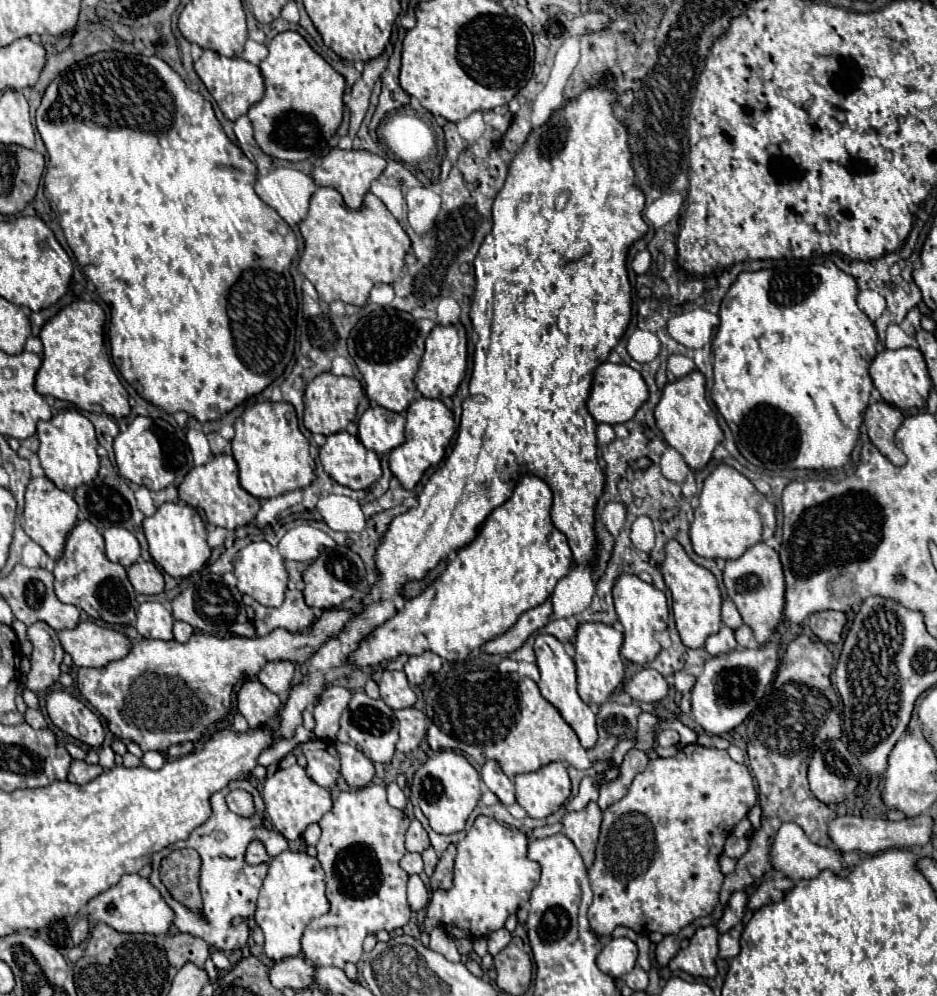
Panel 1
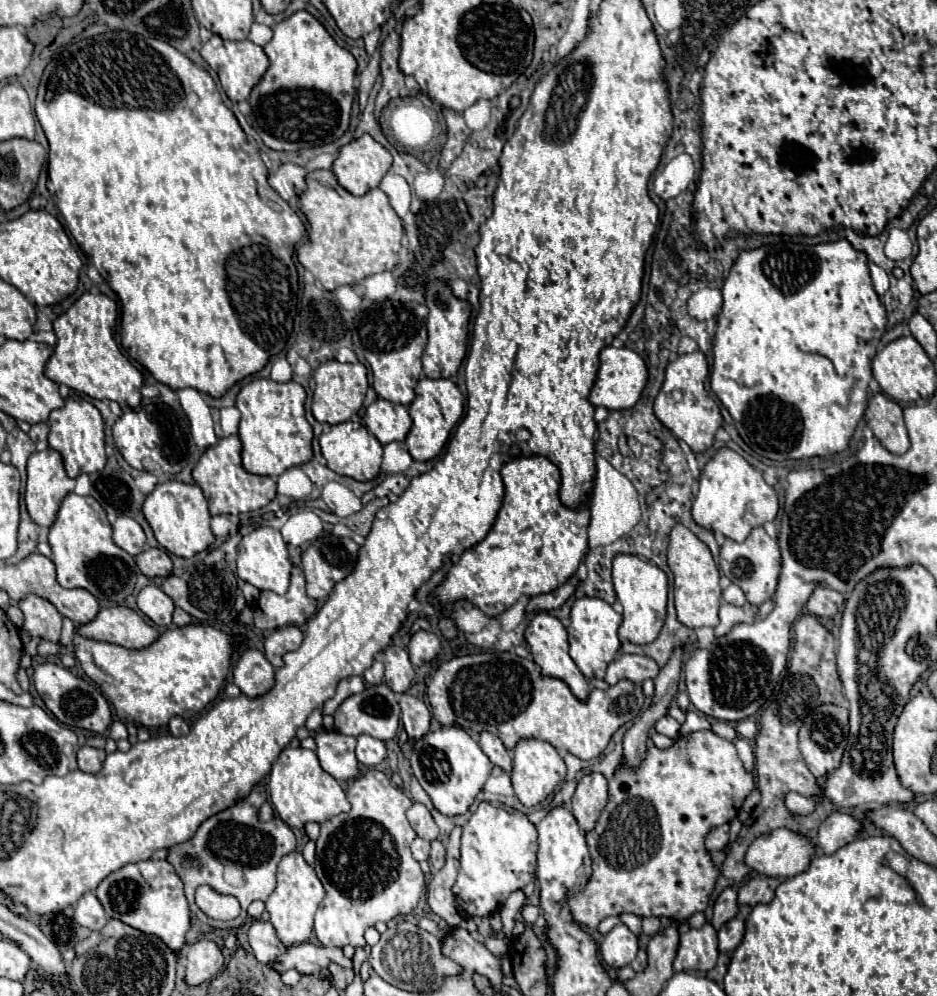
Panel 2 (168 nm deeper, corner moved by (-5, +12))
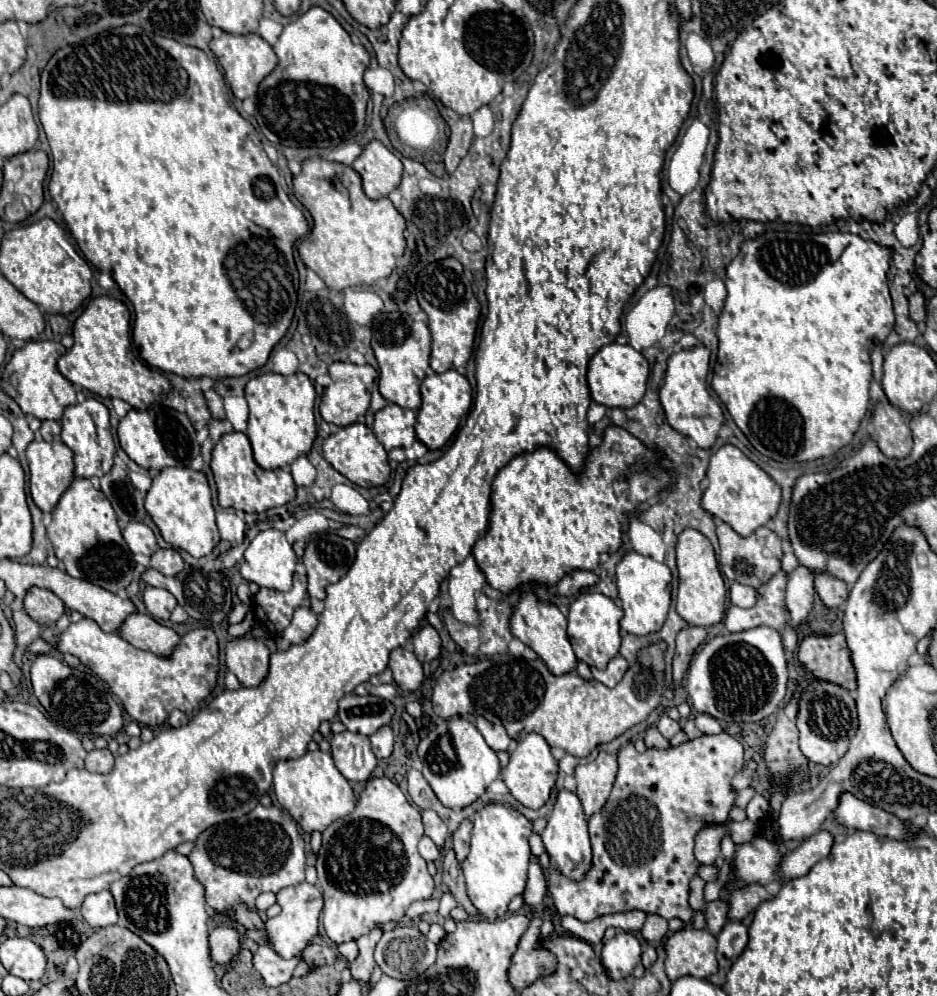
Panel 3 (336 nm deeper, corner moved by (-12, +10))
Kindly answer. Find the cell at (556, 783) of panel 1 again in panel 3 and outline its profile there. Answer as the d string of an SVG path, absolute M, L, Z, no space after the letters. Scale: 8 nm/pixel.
M528 734L526 738L522 738L518 742L516 750L510 752L508 764L500 770L500 778L508 786L510 794L522 806L532 808L532 810L538 810L550 798L550 792L554 788L556 776L558 776L558 764L556 764L556 760L550 754L550 746L546 744L546 740L540 734Z

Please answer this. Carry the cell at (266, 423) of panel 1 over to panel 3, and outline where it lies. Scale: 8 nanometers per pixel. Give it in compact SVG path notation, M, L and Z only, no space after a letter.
M274 372L260 374L246 384L246 400L250 406L248 438L252 442L254 460L266 468L288 468L298 456L308 454L316 438L314 422L314 400L316 390L310 378L302 372L292 376L282 376Z

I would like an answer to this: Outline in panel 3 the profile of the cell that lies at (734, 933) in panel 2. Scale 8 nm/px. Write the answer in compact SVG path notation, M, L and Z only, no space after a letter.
M730 920L718 934L718 952L730 960L736 960L748 944L748 930L742 922Z

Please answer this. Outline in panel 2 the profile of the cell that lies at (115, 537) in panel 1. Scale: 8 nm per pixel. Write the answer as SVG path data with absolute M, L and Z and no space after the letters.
M121 516L113 524L113 542L131 556L137 556L145 548L145 532L133 518Z

